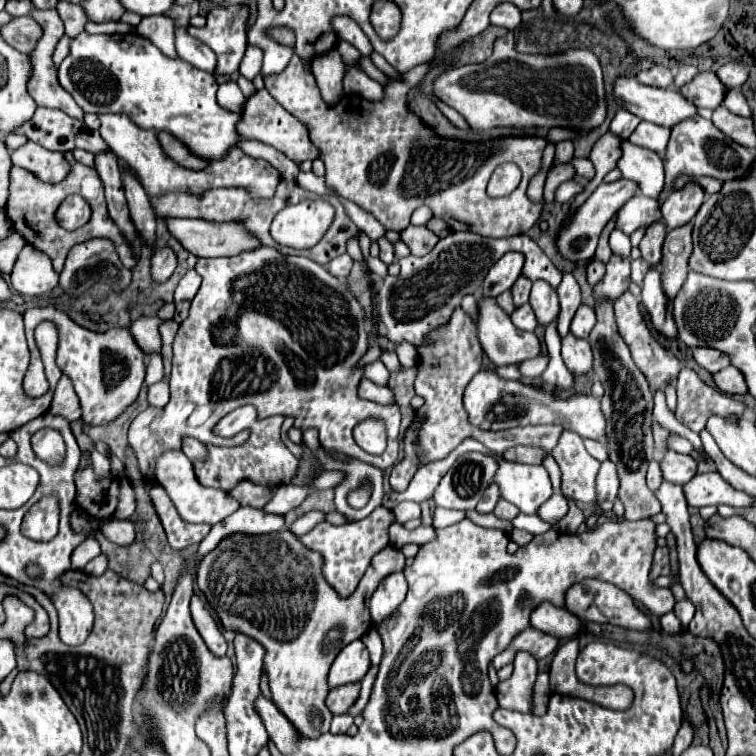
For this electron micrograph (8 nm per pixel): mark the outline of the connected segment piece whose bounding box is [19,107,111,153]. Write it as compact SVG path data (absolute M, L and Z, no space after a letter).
M43 109L35 111L35 117L27 121L21 129L21 135L43 145L49 151L73 151L85 149L91 153L107 153L111 151L105 145L99 131L91 131L81 119L73 119L59 109Z

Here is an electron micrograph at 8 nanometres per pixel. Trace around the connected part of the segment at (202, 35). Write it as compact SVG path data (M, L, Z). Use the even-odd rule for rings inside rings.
M217 5L209 11L205 27L189 27L189 35L215 51L215 75L231 75L247 49L247 11L239 5Z

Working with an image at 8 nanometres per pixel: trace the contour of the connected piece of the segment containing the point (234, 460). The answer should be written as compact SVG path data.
M275 415L267 419L257 419L251 425L251 435L243 445L237 447L219 447L219 445L205 445L207 447L207 459L193 461L193 469L197 475L197 481L205 487L219 489L223 493L229 493L237 483L241 481L253 481L255 485L287 485L297 475L299 459L293 457L293 453L283 445L279 431L285 417Z

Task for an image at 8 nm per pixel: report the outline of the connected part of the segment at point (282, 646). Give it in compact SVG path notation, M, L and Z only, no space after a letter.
M283 529L269 535L231 535L223 539L221 545L217 545L217 549L211 551L199 565L197 585L227 631L241 631L257 639L267 649L265 671L269 679L273 705L293 723L301 737L321 737L329 731L333 717L325 707L325 697L329 693L329 667L345 645L349 645L355 639L361 639L369 631L369 597L377 589L379 581L393 571L403 571L403 567L405 557L401 549L387 545L373 557L353 595L341 599L321 575L321 557L303 547L295 535Z

